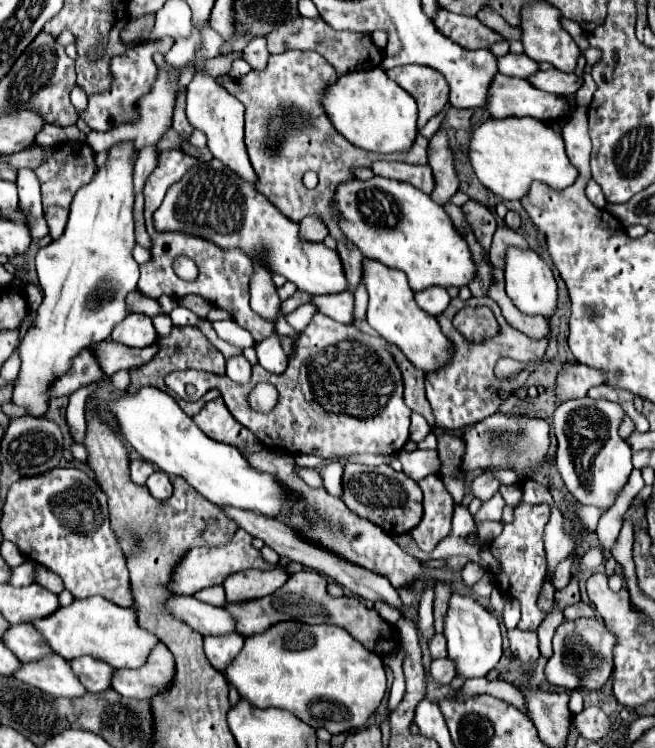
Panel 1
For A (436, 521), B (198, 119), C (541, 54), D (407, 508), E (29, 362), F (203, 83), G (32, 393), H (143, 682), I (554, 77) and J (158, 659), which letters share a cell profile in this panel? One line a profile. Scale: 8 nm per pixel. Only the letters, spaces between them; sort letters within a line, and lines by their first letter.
A
B F
C
D
E G
H J
I

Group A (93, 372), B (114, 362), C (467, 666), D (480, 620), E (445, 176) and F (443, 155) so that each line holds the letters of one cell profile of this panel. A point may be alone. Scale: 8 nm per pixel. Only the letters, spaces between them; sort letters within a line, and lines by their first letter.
A
B
C D
E F

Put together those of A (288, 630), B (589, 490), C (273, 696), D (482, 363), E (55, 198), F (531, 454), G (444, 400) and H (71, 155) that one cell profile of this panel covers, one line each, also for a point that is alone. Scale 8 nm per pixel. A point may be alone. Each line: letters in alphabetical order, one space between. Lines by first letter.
A C
B
D G
E H
F

